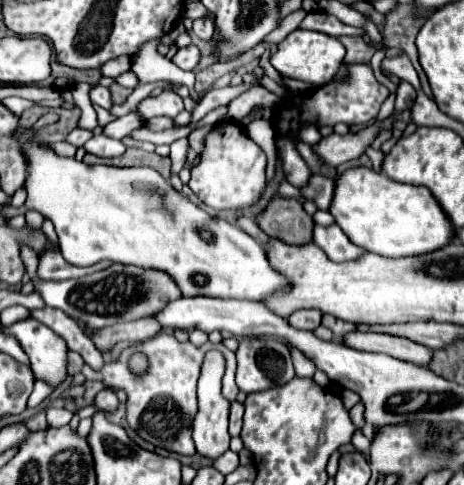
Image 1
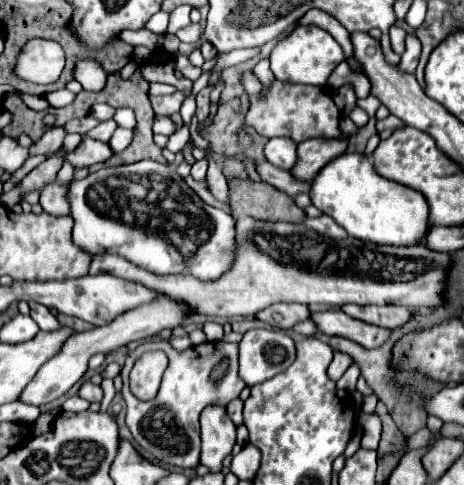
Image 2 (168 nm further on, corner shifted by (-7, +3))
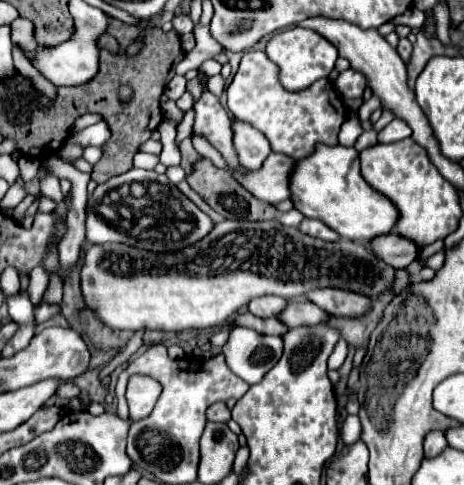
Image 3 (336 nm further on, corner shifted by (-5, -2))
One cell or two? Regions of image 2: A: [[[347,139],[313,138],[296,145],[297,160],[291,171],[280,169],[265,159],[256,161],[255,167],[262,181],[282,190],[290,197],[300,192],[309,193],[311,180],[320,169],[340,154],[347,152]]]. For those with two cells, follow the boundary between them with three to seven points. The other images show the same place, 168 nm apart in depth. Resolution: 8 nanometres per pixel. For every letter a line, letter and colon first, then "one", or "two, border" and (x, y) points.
A: two, border (289, 171), (296, 180), (310, 183)

